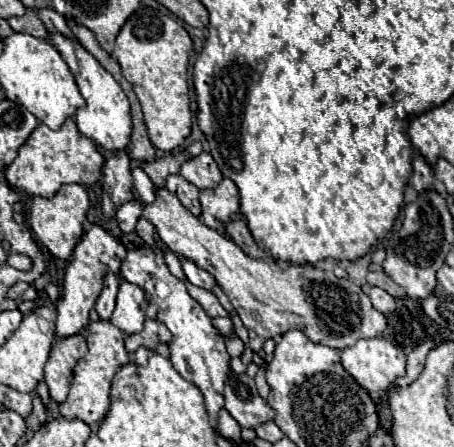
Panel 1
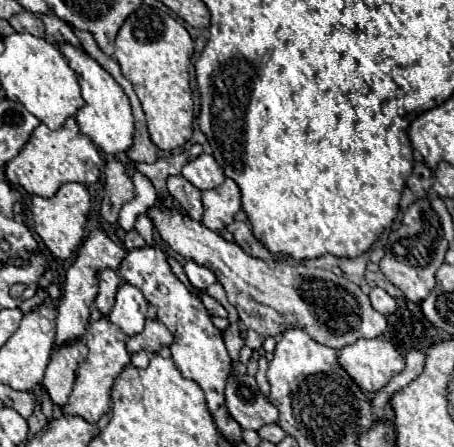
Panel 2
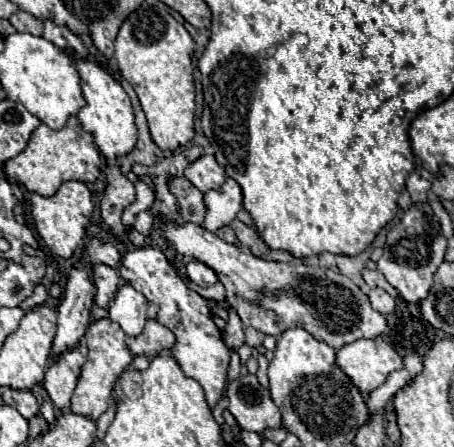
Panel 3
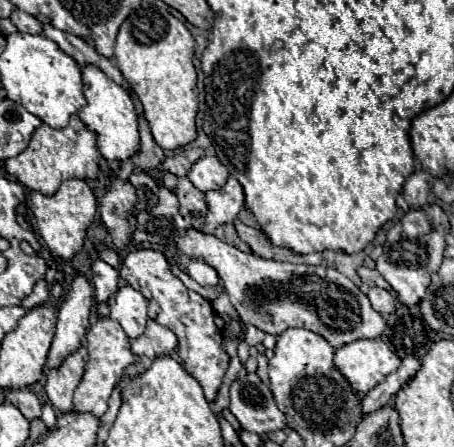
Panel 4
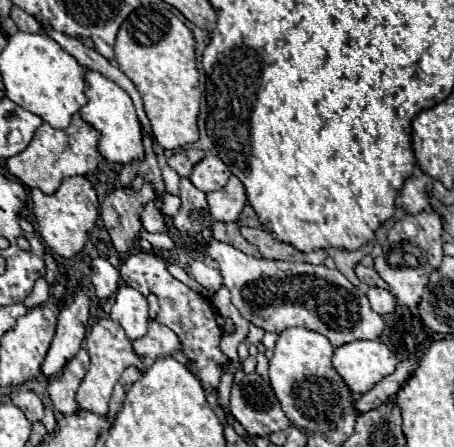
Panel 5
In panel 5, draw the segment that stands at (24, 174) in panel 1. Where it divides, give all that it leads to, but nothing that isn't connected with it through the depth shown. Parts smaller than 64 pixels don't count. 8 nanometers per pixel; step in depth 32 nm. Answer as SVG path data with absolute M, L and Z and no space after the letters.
M78 114L72 116L72 124L64 130L54 130L50 124L42 124L34 136L28 148L12 158L6 160L6 168L10 174L14 174L24 186L38 188L44 194L52 194L58 190L60 182L70 176L94 176L98 170L98 132L88 126Z

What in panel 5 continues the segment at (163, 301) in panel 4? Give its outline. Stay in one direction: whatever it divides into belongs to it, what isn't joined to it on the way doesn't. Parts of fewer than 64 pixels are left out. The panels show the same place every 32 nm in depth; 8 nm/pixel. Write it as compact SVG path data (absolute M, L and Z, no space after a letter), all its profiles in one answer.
M140 250L140 252L128 254L124 258L124 262L120 264L120 276L124 278L124 282L128 286L136 288L144 296L154 294L158 298L160 312L156 316L156 322L168 326L180 338L180 352L188 360L190 372L200 380L200 384L204 386L204 392L212 394L220 384L220 378L224 374L224 364L228 362L228 356L220 350L222 330L218 328L218 324L214 320L216 314L214 314L214 308L212 308L210 300L206 300L202 294L190 290L180 280L176 280L168 272L168 266L166 266L164 258L160 254L154 254L152 250L150 252Z

